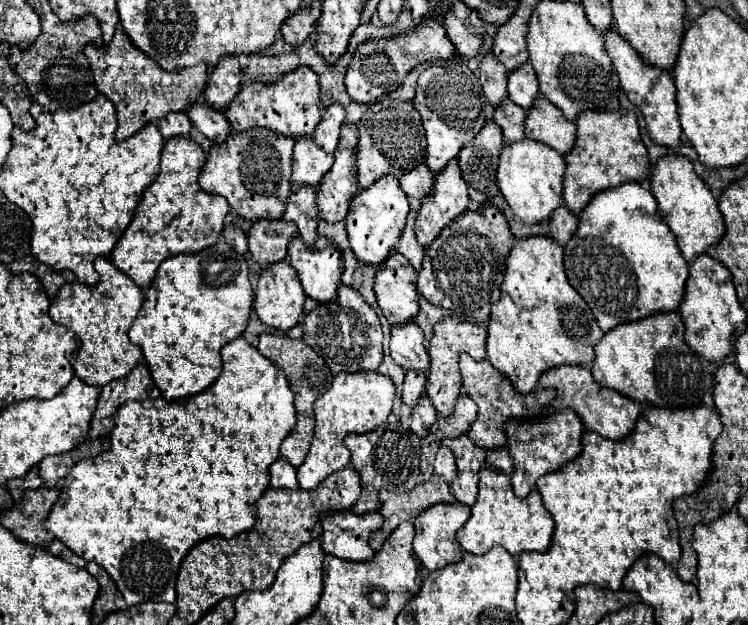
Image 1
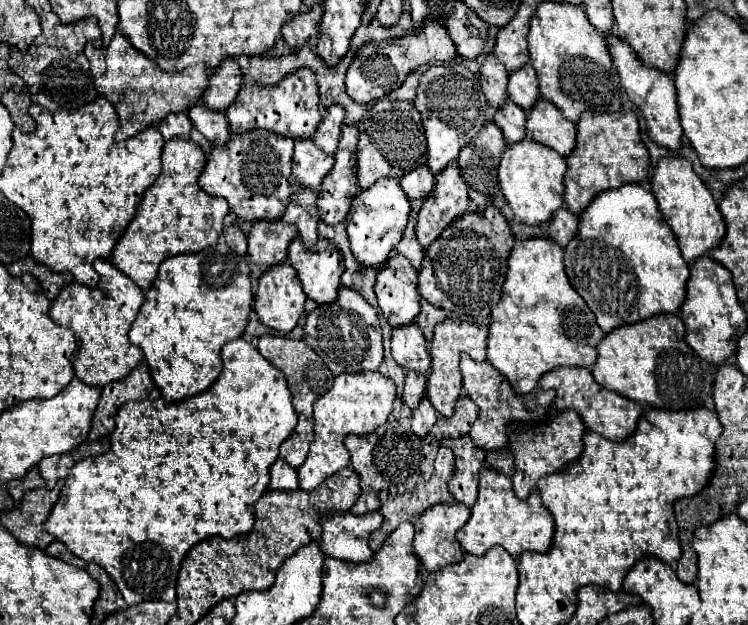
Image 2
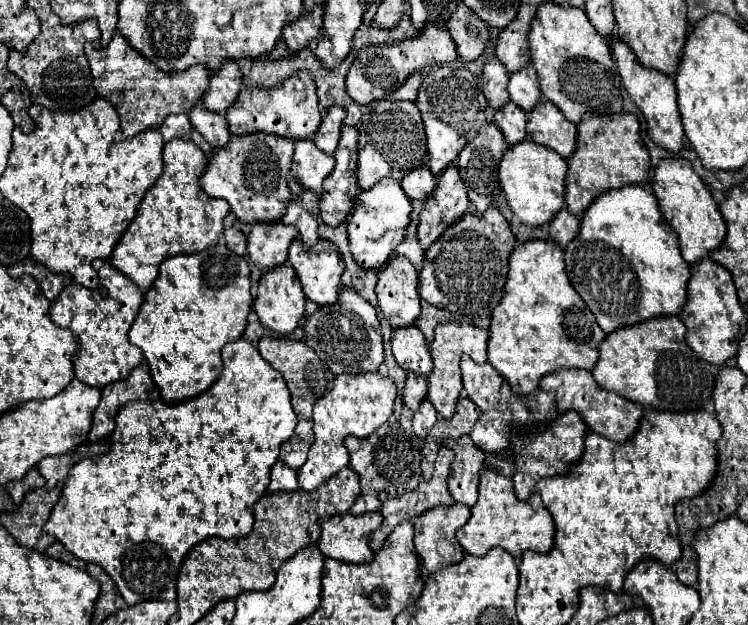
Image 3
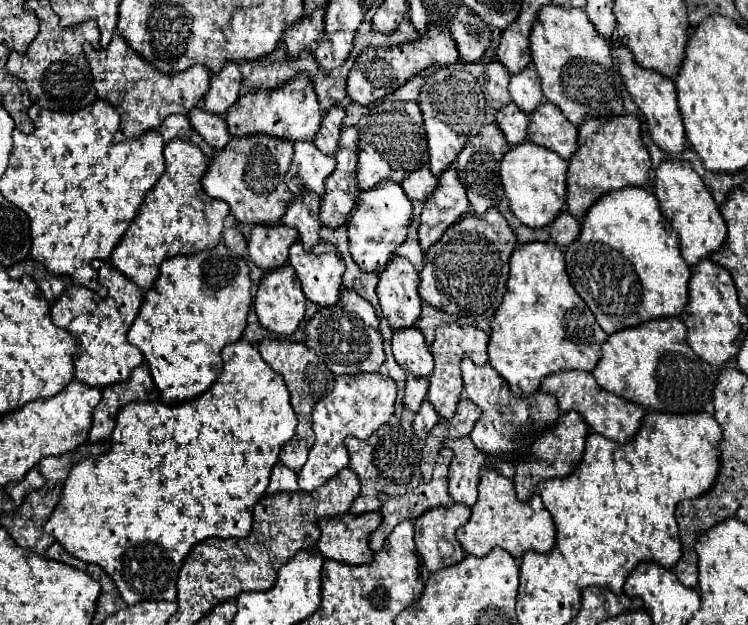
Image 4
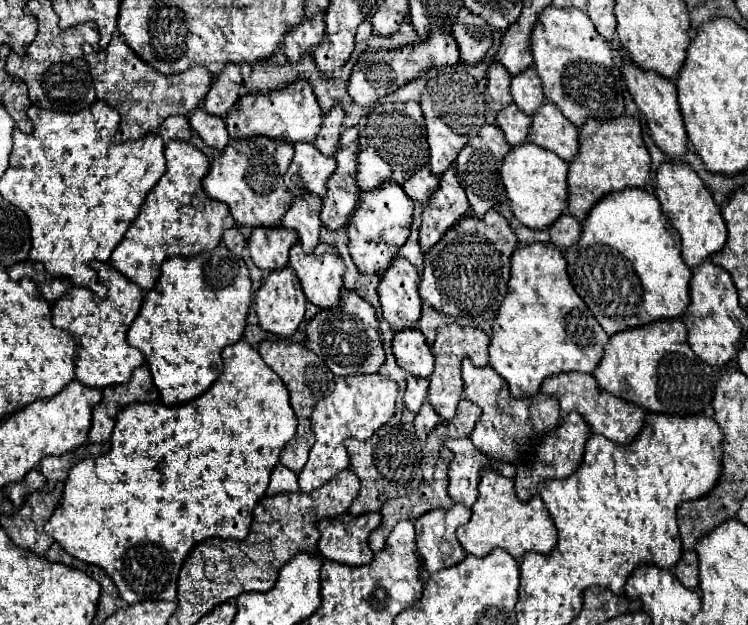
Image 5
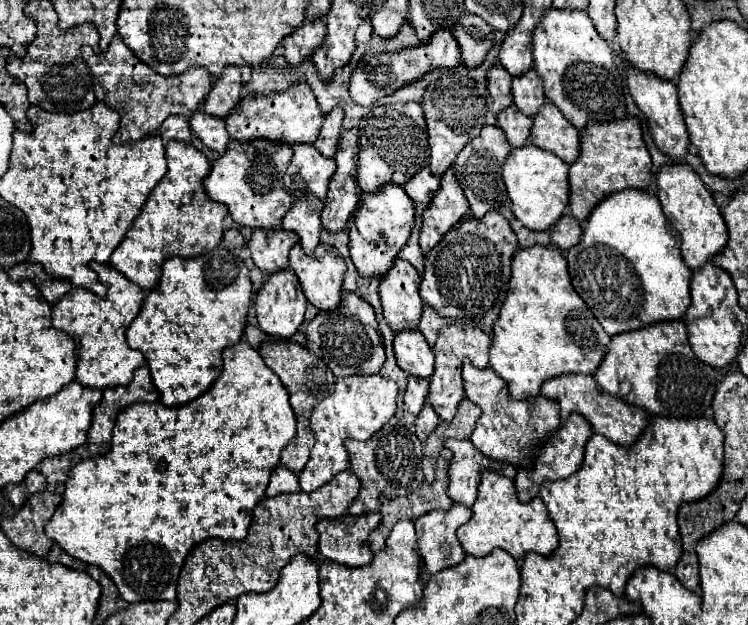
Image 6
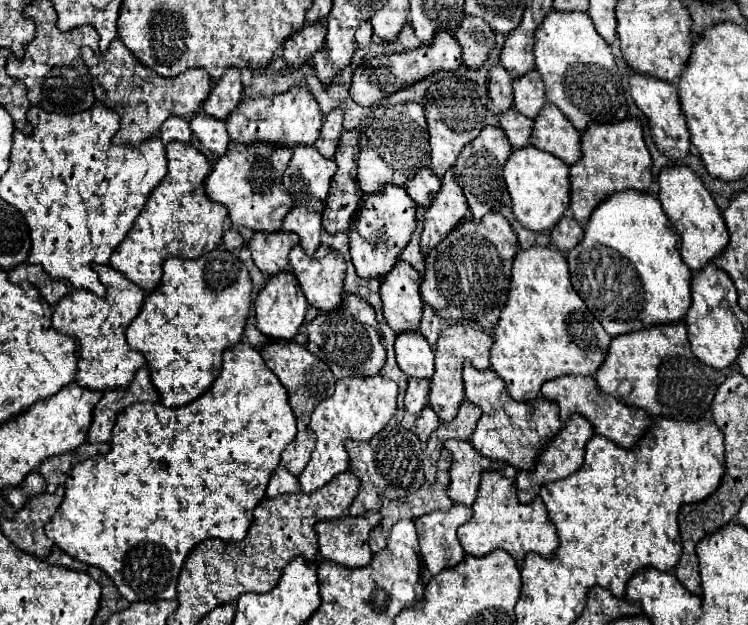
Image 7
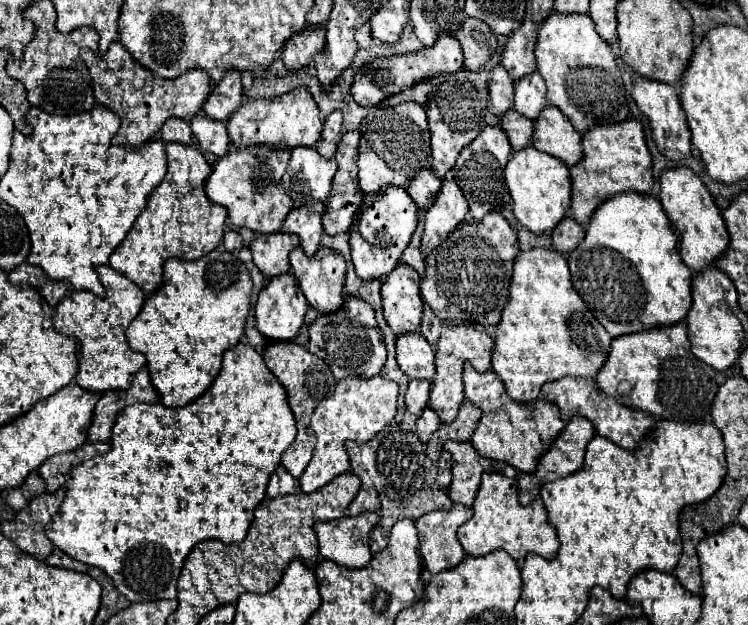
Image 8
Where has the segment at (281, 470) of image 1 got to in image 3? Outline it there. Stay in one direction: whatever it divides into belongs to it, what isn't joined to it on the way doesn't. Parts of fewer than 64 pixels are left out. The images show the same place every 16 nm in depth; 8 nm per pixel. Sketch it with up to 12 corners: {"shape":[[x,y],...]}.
{"shape":[[282,460],[272,466],[268,492],[298,490],[298,478]]}

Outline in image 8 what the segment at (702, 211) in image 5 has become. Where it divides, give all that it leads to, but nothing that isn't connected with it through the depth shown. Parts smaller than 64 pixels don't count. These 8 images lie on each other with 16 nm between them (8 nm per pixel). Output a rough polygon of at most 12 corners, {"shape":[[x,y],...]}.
{"shape":[[690,168],[660,178],[680,256],[704,272],[730,244],[704,182]]}

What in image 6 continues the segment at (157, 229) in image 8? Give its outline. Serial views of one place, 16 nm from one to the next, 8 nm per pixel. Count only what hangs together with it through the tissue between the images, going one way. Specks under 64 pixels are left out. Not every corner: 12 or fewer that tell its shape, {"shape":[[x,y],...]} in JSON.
{"shape":[[166,144],[166,176],[110,256],[146,292],[168,256],[222,242],[228,208],[202,188],[210,162]]}

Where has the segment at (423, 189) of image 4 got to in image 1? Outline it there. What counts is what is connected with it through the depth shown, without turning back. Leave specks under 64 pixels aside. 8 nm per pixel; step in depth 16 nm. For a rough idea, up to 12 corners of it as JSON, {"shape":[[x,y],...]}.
{"shape":[[424,164],[400,176],[412,198],[428,196],[434,174]]}

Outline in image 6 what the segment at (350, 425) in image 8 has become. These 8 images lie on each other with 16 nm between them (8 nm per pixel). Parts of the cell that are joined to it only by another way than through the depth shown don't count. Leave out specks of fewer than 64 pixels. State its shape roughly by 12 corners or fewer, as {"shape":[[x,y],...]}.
{"shape":[[348,376],[314,408],[316,446],[298,476],[314,492],[348,470],[344,440],[396,414],[398,386]]}

